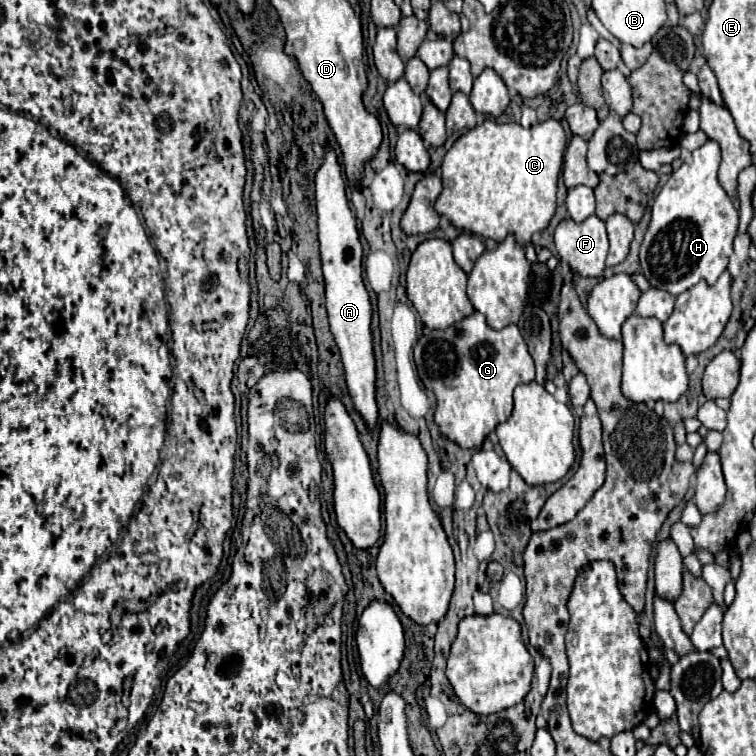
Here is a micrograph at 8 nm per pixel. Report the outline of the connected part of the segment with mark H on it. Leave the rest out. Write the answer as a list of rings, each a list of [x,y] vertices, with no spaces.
[[[707,140],[701,148],[691,152],[691,158],[669,176],[655,196],[651,224],[641,244],[641,272],[651,286],[663,288],[673,296],[689,290],[703,278],[713,284],[723,274],[733,254],[739,214],[717,180],[719,162],[719,144]]]

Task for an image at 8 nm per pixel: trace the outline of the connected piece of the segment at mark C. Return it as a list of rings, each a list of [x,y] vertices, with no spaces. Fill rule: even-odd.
[[[487,118],[481,126],[475,126],[461,134],[445,154],[441,166],[443,190],[435,202],[435,210],[447,216],[451,224],[461,232],[491,238],[495,242],[505,240],[507,234],[513,234],[519,244],[527,244],[535,232],[541,232],[549,226],[549,220],[555,214],[557,180],[563,164],[565,146],[567,138],[563,126],[553,118],[531,128],[523,128],[517,122],[495,124]]]

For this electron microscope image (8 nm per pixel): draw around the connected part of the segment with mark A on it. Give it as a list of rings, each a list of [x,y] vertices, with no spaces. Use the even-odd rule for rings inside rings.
[[[331,148],[325,152],[323,166],[317,170],[315,178],[315,194],[317,194],[317,214],[319,214],[319,244],[321,244],[321,264],[325,276],[325,292],[327,292],[327,312],[333,338],[339,346],[341,360],[345,366],[347,388],[353,398],[357,412],[367,422],[369,430],[377,424],[377,402],[375,402],[375,358],[373,358],[373,338],[371,338],[371,300],[369,292],[363,284],[363,248],[359,242],[357,220],[349,208],[345,196],[345,180],[341,174],[341,166]]]

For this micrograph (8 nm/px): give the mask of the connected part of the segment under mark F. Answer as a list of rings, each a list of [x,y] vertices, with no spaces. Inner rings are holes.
[[[589,216],[583,224],[563,220],[555,230],[555,248],[575,274],[585,278],[601,276],[609,248],[605,222],[597,216]]]

